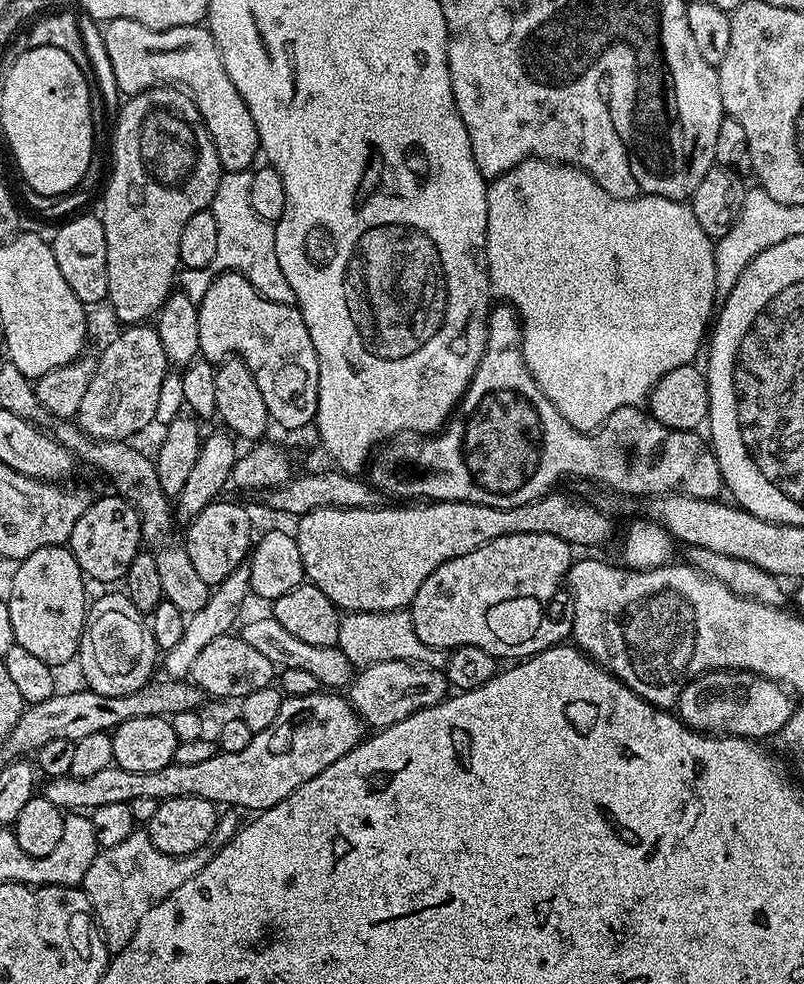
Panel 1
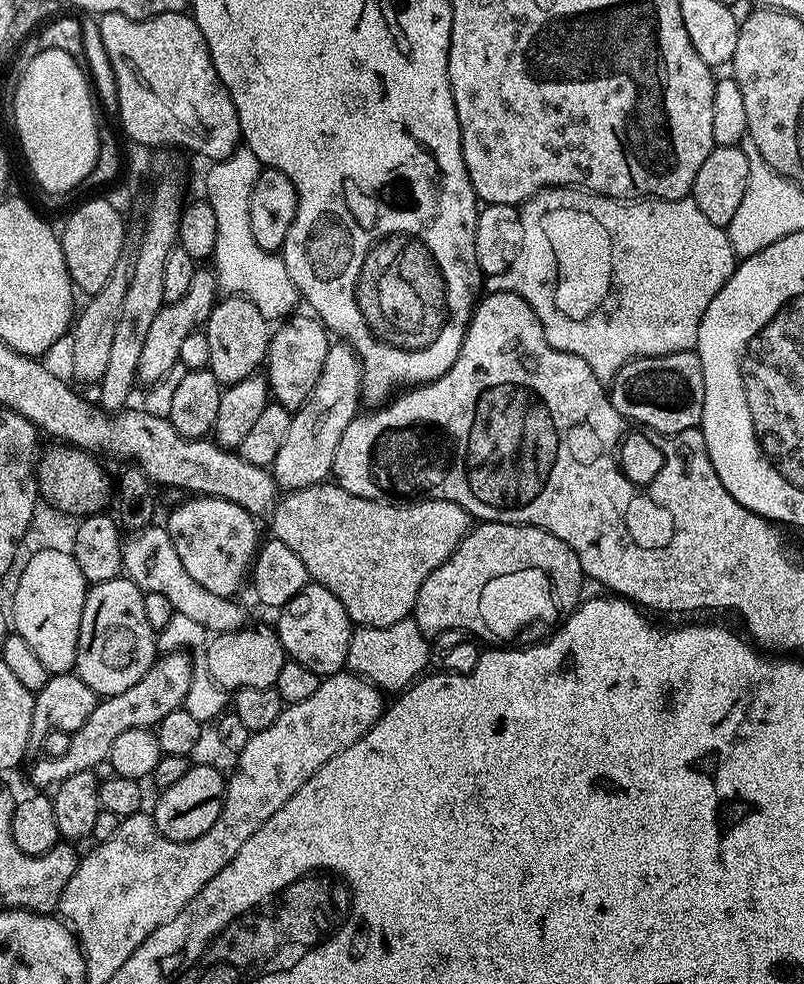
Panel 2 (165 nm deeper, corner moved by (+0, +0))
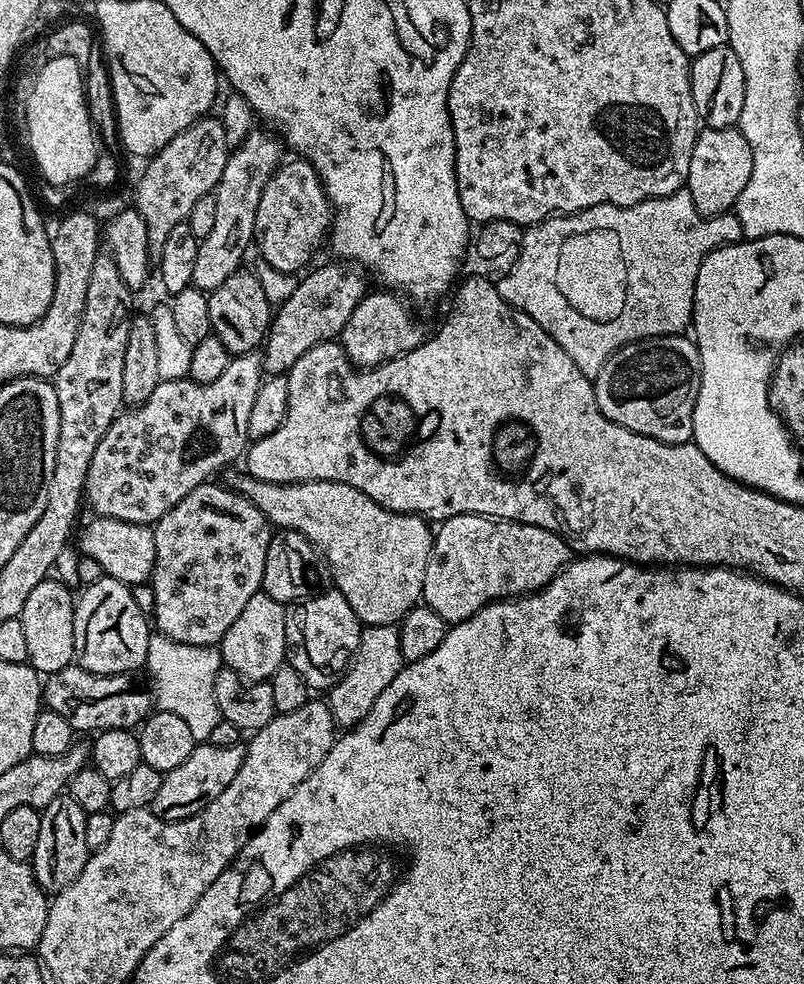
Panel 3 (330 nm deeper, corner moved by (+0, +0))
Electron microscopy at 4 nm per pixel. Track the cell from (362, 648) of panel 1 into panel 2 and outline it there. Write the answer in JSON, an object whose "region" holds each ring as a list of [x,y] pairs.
{"region":[[[415,619],[394,622],[390,626],[360,626],[350,638],[347,671],[363,676],[385,693],[399,693],[408,687],[430,664],[430,640],[418,627]]]}

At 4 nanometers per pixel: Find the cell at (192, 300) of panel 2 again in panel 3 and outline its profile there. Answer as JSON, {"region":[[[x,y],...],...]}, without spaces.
{"region":[[[253,130],[240,145],[233,147],[226,162],[226,170],[222,170],[222,178],[216,183],[214,227],[210,229],[210,234],[206,234],[206,238],[200,241],[191,283],[191,287],[199,288],[207,294],[218,290],[218,286],[222,286],[222,282],[226,282],[230,274],[241,271],[243,264],[240,263],[243,262],[248,247],[253,247],[258,198],[262,198],[266,182],[282,163],[281,141],[271,131],[268,132]]]}

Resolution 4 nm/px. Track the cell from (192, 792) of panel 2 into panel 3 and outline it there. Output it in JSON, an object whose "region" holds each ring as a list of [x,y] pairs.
{"region":[[[197,743],[196,749],[190,758],[186,758],[186,762],[182,762],[182,766],[174,766],[174,770],[164,773],[162,786],[152,803],[152,813],[163,820],[185,820],[210,806],[210,802],[214,802],[214,798],[218,798],[230,782],[234,782],[234,774],[238,774],[244,761],[244,750],[243,743],[234,746]]]}

